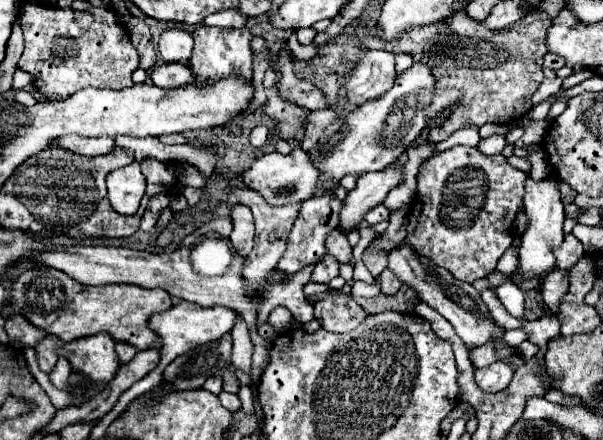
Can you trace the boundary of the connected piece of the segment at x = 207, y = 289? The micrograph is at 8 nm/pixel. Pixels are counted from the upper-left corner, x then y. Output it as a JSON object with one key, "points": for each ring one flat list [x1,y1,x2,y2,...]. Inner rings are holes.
{"points":[[208,233,200,236,189,248,178,248,172,254,148,252,148,250,130,250,130,248,106,248,106,246,70,246,70,248,60,248,60,250,46,250,46,252,38,254,36,260,46,264,46,266,52,266,52,268,66,272,68,276,72,276,74,280,78,280,82,284,96,284,96,286,134,284,134,286,142,286,142,288,162,288,170,296,180,298,180,300,196,302,200,306,228,306,228,308,234,308,236,312,242,312,242,318,246,320,246,326,250,330,252,344,254,344,252,376,254,376,254,380,258,380,260,374,264,372,266,364,268,364,268,352,270,352,270,346,272,346,256,330,256,318,258,318,258,308,262,306,262,294,268,292,274,284,286,284,290,280,290,274,274,268,272,272,268,272,266,280,262,282,262,292,258,292,258,296,246,296,246,280,242,280,242,264,246,262,246,258,234,254,234,260,230,264,228,274,224,274,220,278,206,280,206,278,192,272,190,251,207,237]]}

